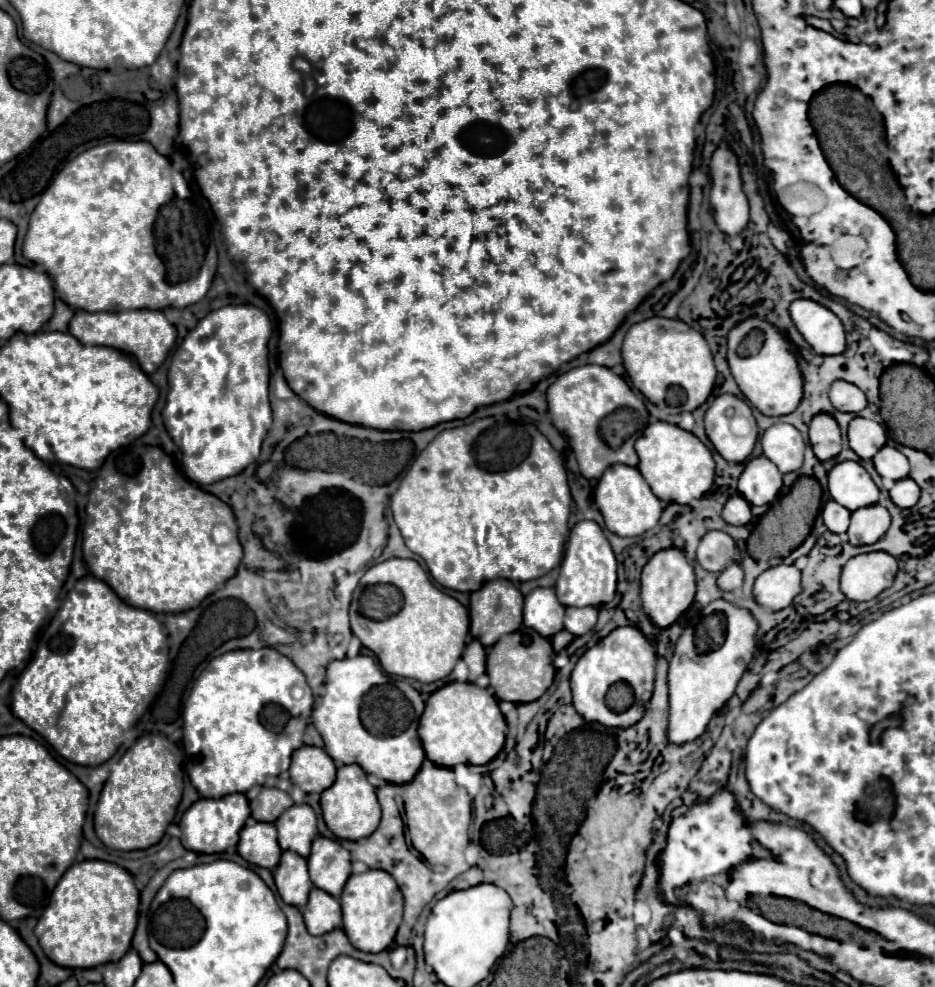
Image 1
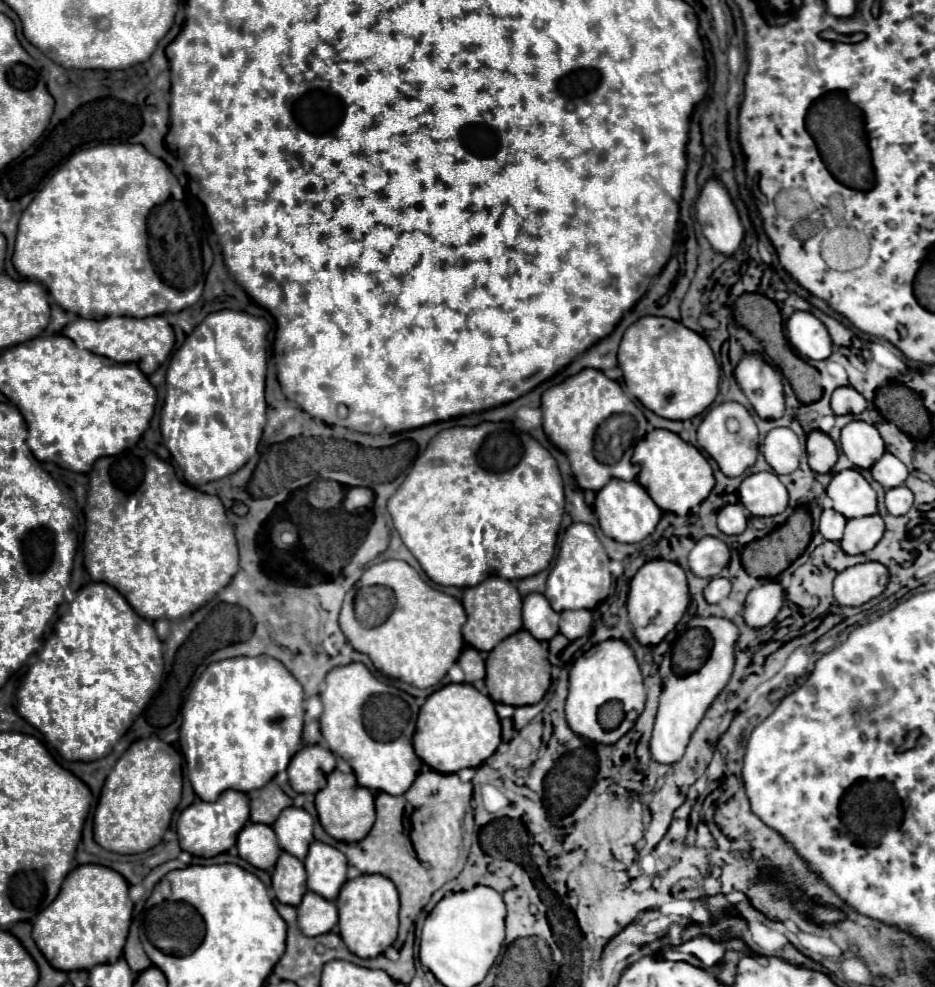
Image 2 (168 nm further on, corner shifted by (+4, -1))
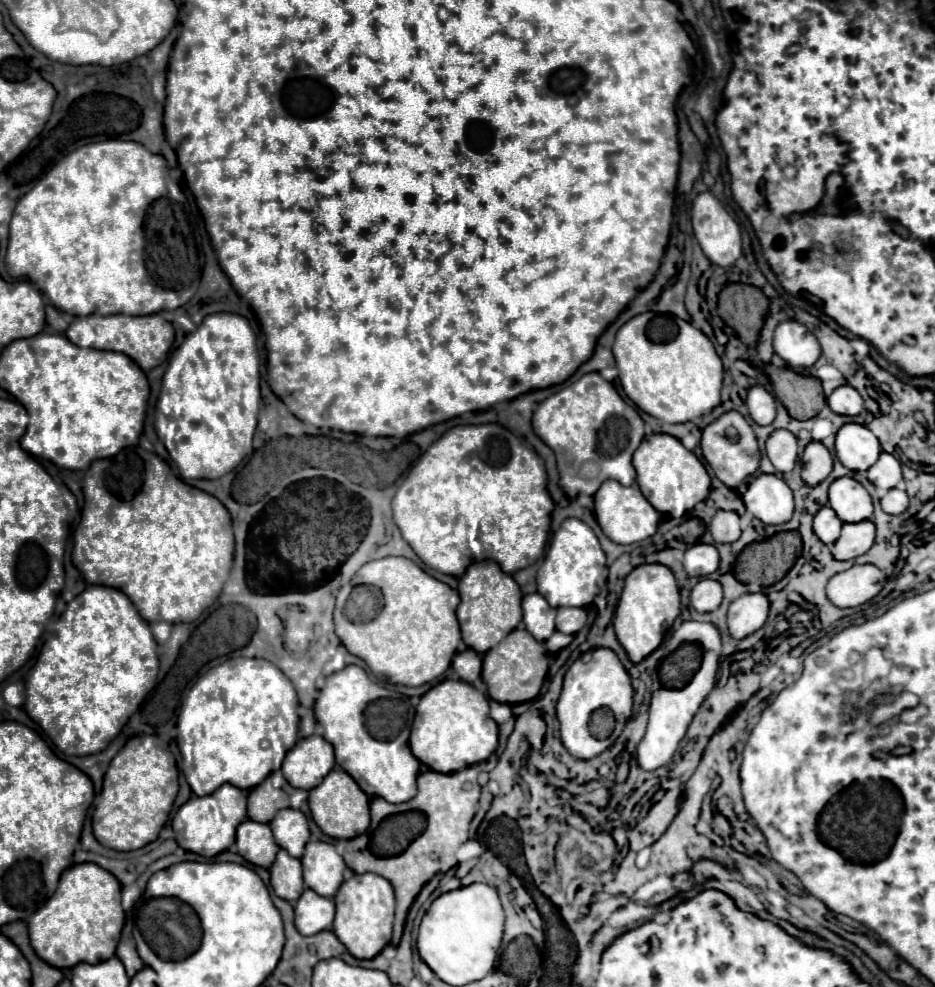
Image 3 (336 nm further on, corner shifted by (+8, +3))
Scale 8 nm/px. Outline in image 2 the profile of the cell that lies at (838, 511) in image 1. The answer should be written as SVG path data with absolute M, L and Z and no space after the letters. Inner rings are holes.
M828 508L822 512L820 516L820 534L826 538L826 540L840 540L842 538L842 532L844 532L844 526L846 526L846 518L842 514L836 514L836 510Z

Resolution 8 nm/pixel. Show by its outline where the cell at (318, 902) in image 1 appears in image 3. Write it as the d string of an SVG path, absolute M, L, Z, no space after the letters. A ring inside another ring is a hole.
M306 888L296 902L294 924L300 934L312 936L320 930L328 930L334 920L334 902Z

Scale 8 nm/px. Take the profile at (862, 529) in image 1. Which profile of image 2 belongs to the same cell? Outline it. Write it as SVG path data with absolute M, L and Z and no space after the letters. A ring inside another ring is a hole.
M880 514L852 518L846 522L844 538L840 540L846 554L864 554L872 550L884 534L884 520Z

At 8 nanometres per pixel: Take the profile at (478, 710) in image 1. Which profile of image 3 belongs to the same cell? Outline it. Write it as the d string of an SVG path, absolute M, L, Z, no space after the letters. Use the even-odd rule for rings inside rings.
M444 680L420 700L410 732L412 754L434 772L450 774L486 760L498 748L498 724L490 718L488 698L462 680Z

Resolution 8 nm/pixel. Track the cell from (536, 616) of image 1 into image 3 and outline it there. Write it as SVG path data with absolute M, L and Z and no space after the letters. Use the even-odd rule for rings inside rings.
M538 592L524 596L522 610L524 610L524 626L536 640L544 642L554 634L556 608L548 606L548 602L544 602L544 598Z

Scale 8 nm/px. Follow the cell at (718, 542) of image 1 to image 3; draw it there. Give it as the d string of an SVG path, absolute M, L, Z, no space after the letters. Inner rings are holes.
M702 542L688 548L682 560L688 576L708 576L718 570L718 562L720 562L718 550L712 544L702 544Z

